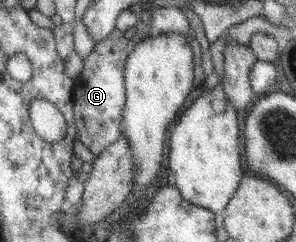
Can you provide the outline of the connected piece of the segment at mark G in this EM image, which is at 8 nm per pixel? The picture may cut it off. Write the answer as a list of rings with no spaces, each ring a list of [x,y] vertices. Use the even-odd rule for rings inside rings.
[[[115,28],[105,39],[95,41],[89,55],[82,60],[83,69],[79,77],[73,79],[71,102],[76,132],[79,136],[77,141],[86,146],[95,157],[120,136],[119,119],[125,101],[122,75],[124,63],[131,52],[127,41],[123,33]]]

